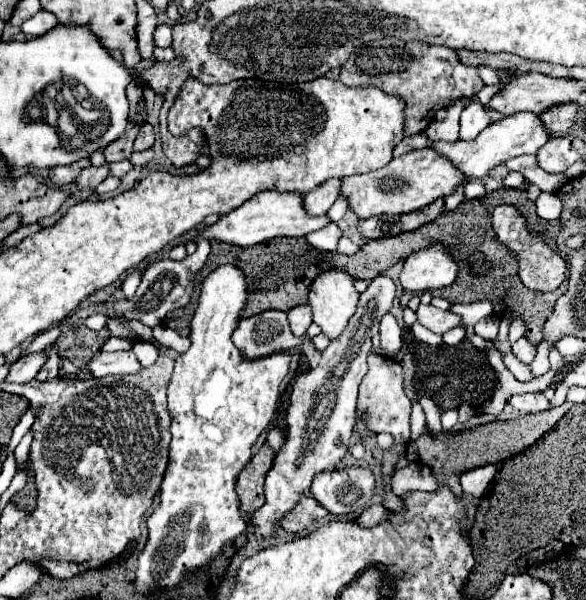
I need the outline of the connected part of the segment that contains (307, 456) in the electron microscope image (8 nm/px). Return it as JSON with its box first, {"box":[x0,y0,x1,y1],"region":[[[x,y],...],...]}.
{"box":[252,274,396,542],"region":[[[380,274],[372,280],[366,292],[360,294],[360,302],[354,318],[346,326],[346,332],[338,336],[324,352],[320,364],[296,378],[290,394],[290,408],[286,412],[288,434],[282,452],[274,460],[274,468],[266,474],[266,504],[252,514],[254,534],[260,542],[274,536],[278,520],[292,510],[302,492],[310,490],[312,478],[322,470],[336,470],[342,456],[352,444],[352,430],[356,424],[356,398],[362,376],[366,374],[366,356],[372,348],[372,334],[378,332],[380,318],[390,312],[392,300],[396,296],[394,282]]]}

